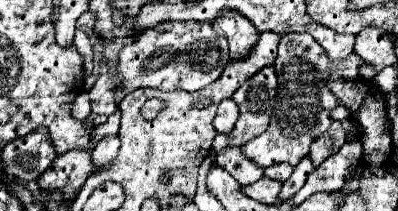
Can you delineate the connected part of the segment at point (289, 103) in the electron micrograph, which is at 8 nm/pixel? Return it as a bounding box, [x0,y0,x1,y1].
[243,33,363,167]

